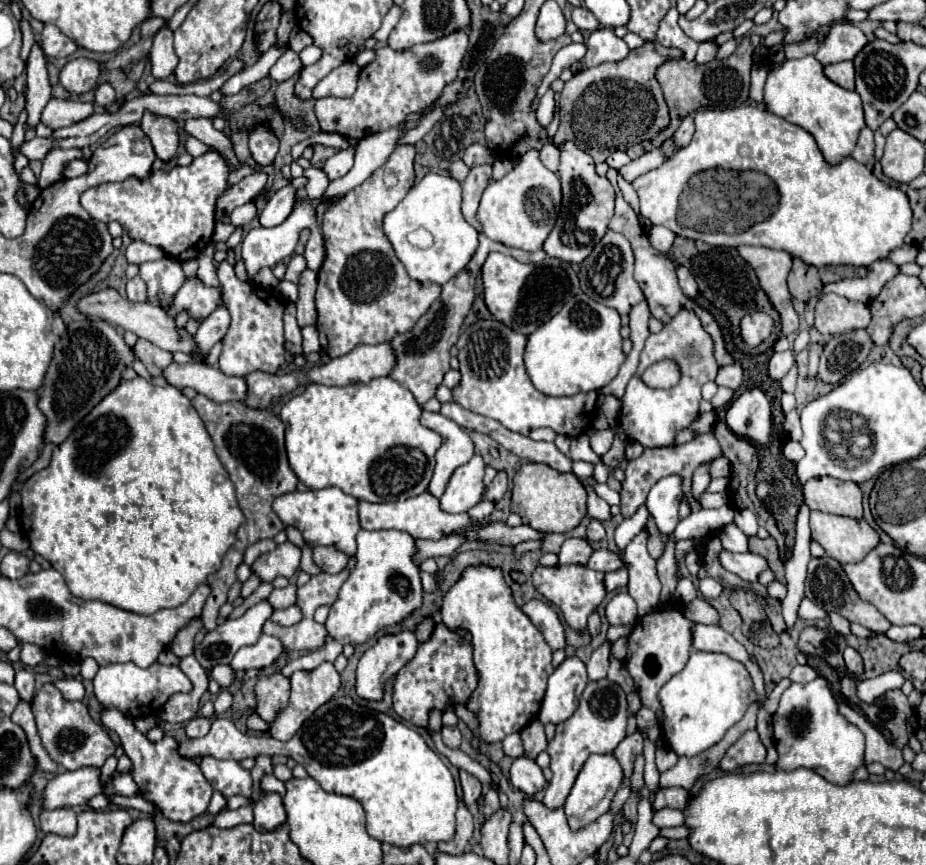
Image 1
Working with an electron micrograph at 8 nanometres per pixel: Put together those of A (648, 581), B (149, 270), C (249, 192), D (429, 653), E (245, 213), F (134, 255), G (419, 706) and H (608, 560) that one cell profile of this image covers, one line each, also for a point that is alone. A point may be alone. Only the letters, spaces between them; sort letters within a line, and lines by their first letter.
A
B
C
D G
E
F
H

